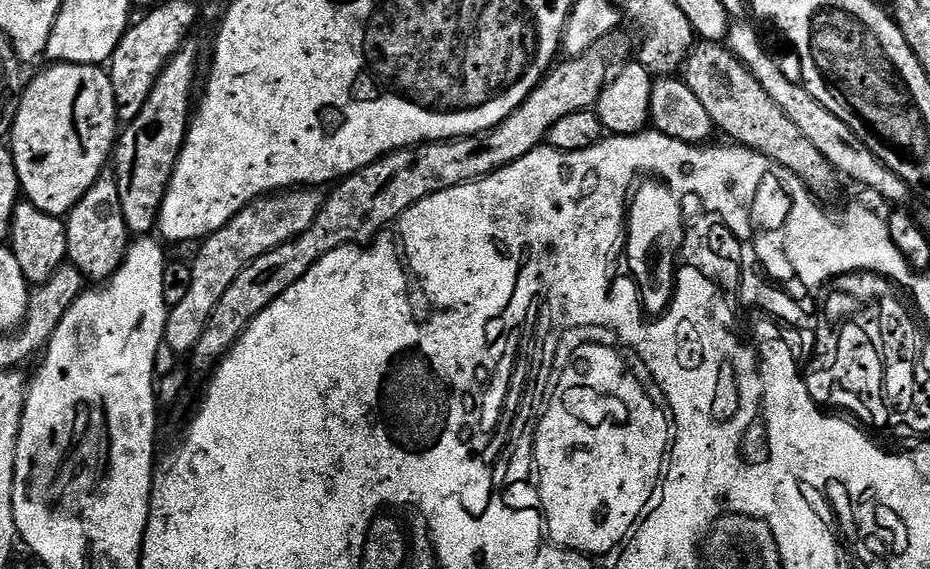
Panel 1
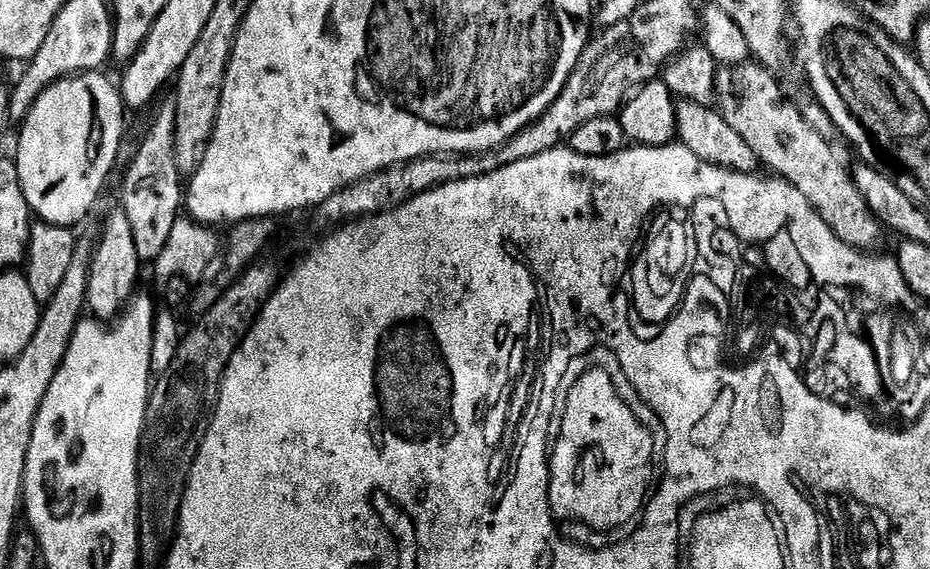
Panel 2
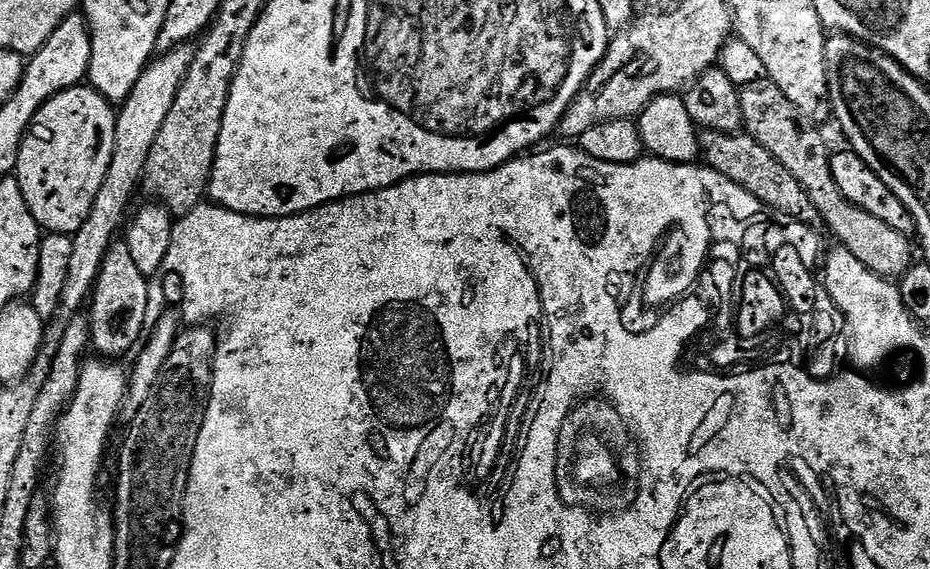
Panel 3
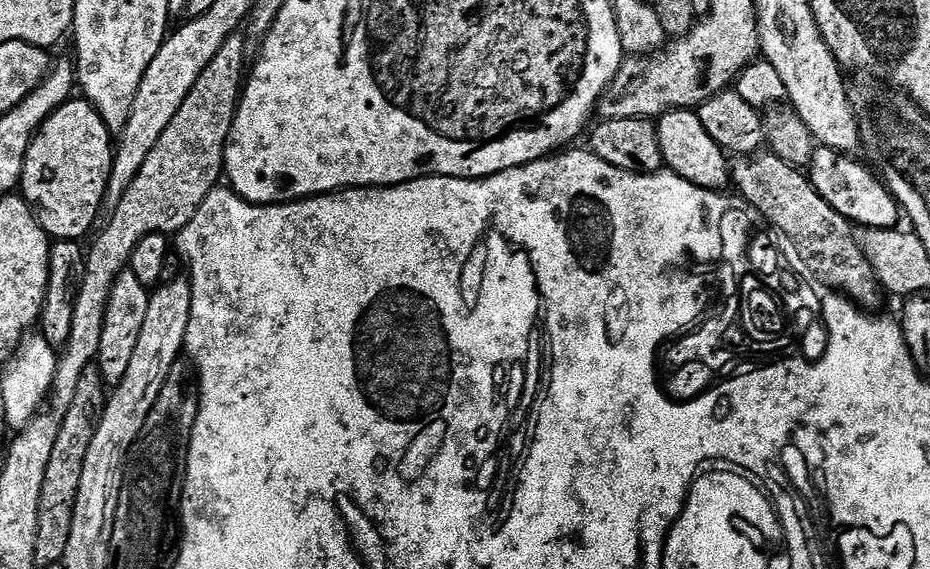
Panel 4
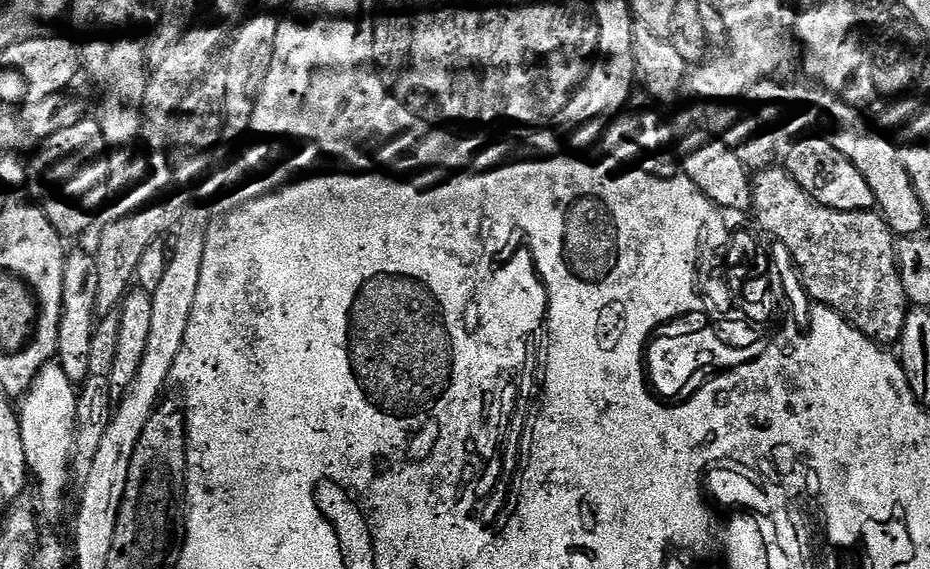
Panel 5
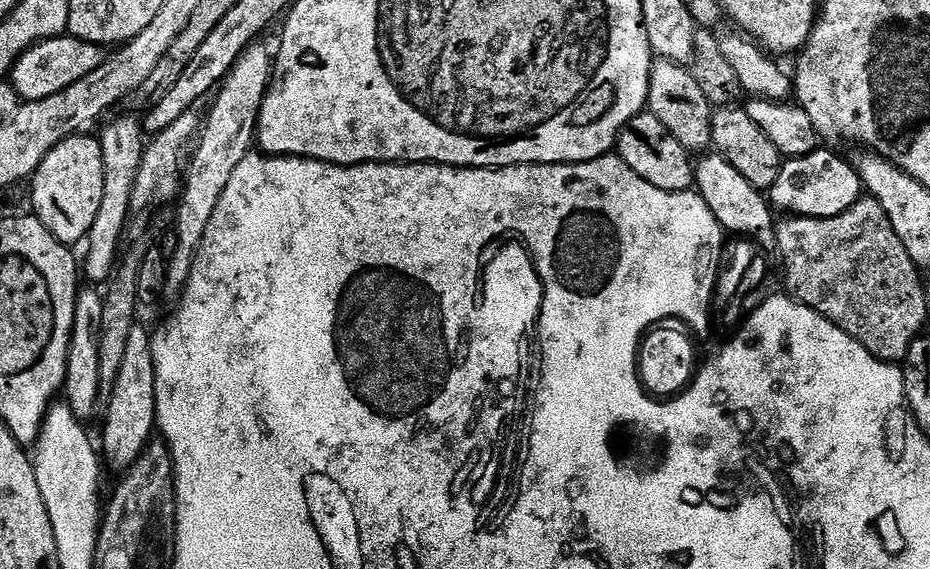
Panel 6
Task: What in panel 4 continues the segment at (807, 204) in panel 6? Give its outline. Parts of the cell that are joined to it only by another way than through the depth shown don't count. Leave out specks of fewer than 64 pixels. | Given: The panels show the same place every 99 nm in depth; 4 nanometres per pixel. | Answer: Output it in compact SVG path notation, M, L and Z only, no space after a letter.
M823 146L813 147L812 159L807 165L806 172L818 194L838 214L851 220L853 225L866 228L895 228L902 220L902 209L899 202L888 191L887 184L871 167L852 160L851 155L835 152L832 148Z

